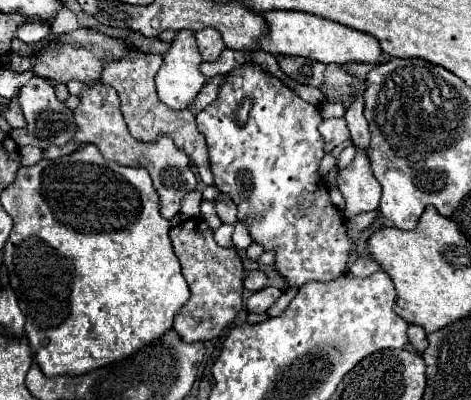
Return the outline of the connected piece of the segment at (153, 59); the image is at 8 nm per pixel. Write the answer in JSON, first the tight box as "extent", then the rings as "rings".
{"extent":[102,51,214,185],"rings":[[[130,51],[118,61],[108,61],[102,69],[102,83],[110,85],[116,89],[120,101],[122,101],[122,115],[126,119],[126,125],[134,139],[138,141],[148,141],[152,143],[160,135],[170,137],[180,151],[184,151],[198,167],[202,181],[206,185],[214,185],[214,177],[210,171],[210,161],[208,161],[208,151],[206,151],[206,141],[204,135],[196,127],[194,113],[184,107],[184,109],[170,109],[164,103],[160,103],[156,89],[154,89],[154,75],[158,73],[158,67],[162,63],[162,55],[154,53],[144,53],[144,51]]]}

